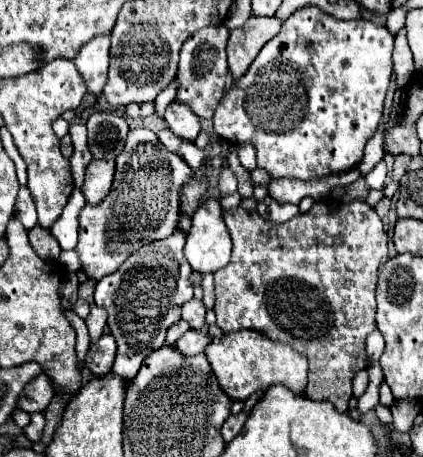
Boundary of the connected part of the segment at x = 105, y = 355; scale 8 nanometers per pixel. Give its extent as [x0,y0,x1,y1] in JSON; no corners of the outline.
[85,334,117,376]

